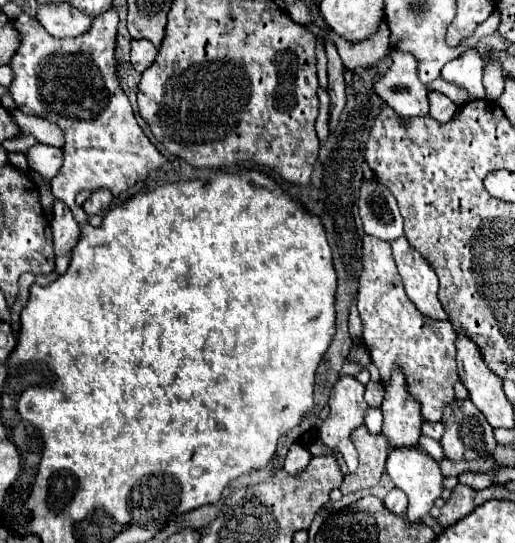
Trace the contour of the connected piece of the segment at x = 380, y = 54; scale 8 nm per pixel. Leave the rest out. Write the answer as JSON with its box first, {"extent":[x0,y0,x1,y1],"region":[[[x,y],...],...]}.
{"extent":[324,20,392,72],"region":[[[384,20],[380,24],[380,30],[372,38],[368,38],[364,42],[352,44],[352,42],[340,38],[334,32],[324,34],[324,38],[328,38],[336,46],[336,50],[338,50],[338,54],[342,58],[344,68],[350,70],[350,72],[356,72],[358,68],[370,68],[372,64],[376,64],[378,60],[386,58],[392,52],[390,30],[388,30]]]}

